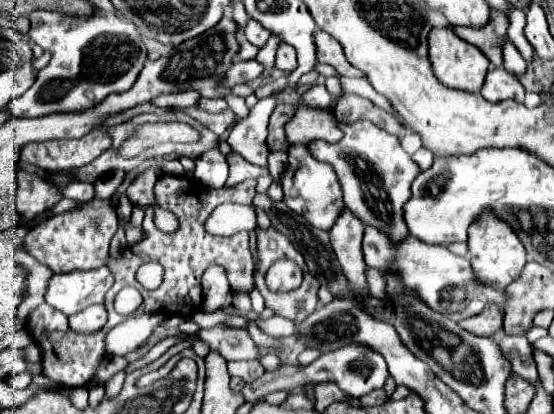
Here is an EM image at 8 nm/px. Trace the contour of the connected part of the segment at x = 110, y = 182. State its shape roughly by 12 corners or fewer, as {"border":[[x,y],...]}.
{"border":[[111,171],[95,181],[95,197],[109,199],[125,179]]}

